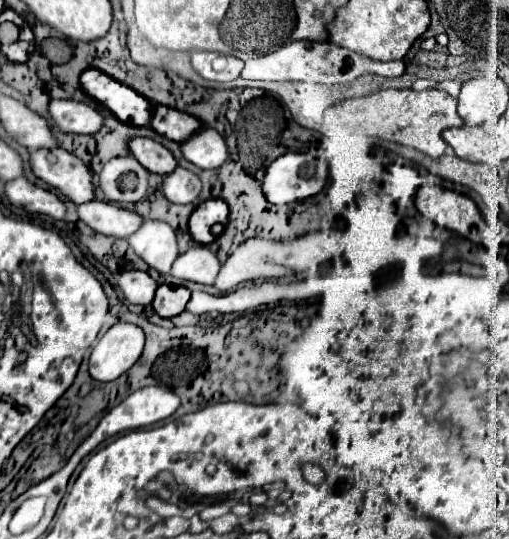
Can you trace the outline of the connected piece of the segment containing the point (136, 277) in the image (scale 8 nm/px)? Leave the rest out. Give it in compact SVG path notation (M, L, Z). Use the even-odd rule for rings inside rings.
M123 271L119 275L119 289L129 303L149 305L155 295L157 281L153 281L145 271Z

